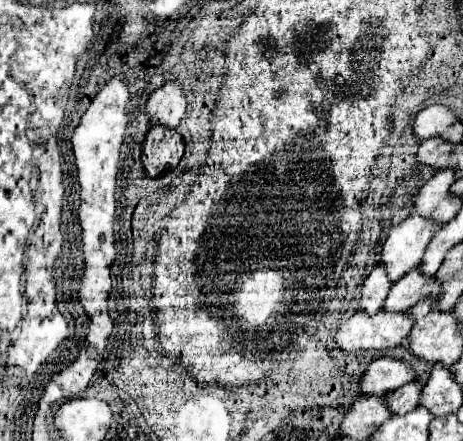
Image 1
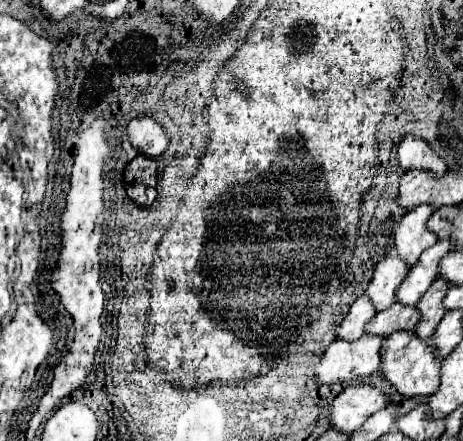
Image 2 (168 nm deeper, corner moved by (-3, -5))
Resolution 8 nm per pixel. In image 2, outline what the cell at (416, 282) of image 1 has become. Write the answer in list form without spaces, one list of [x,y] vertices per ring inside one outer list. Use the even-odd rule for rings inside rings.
[[[392,303],[390,309],[376,313],[368,327],[364,327],[366,335],[382,335],[388,337],[394,331],[414,331],[420,315],[416,307],[404,307],[400,303]]]

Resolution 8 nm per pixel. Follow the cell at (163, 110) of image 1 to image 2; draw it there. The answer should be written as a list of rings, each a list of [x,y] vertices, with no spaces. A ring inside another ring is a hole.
[[[150,117],[132,119],[126,127],[126,133],[128,133],[132,147],[144,157],[152,157],[152,159],[160,157],[162,151],[166,151],[168,147],[168,135]]]

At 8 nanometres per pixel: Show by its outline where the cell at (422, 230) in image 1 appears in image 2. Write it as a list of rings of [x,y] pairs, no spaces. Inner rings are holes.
[[[386,255],[374,271],[372,281],[368,283],[366,295],[372,301],[376,311],[384,311],[392,305],[396,289],[400,287],[400,283],[404,281],[404,277],[408,275],[408,267],[396,257],[396,255]]]

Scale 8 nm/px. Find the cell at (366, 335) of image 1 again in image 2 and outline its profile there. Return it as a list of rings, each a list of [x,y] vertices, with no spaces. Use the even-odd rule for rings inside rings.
[[[362,335],[360,339],[346,343],[336,339],[322,355],[314,369],[318,385],[350,383],[376,373],[380,367],[380,347],[382,337]]]

